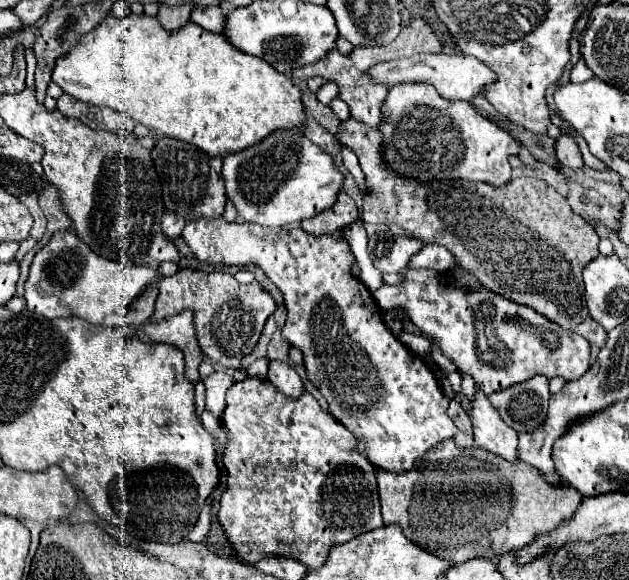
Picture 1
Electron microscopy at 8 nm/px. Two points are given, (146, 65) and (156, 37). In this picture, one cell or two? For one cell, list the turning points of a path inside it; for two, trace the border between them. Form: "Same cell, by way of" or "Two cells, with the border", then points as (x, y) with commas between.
Same cell, by way of (140, 49)

